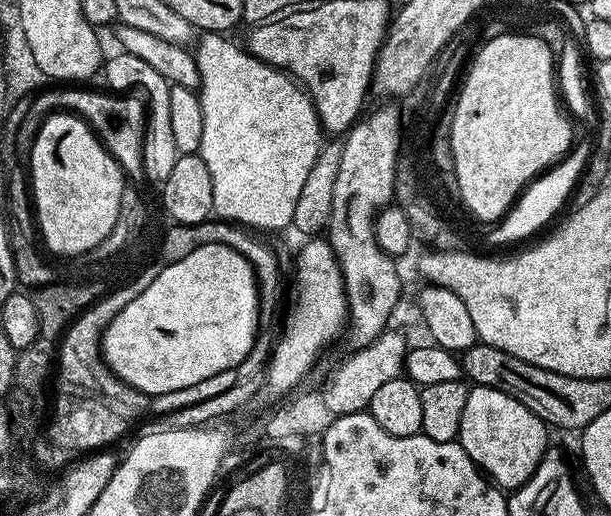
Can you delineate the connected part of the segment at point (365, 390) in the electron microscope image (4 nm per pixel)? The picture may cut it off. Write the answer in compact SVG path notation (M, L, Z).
M405 331L382 332L365 348L351 351L351 356L327 378L326 389L320 392L322 403L334 416L367 411L376 390L380 390L380 386L392 382L397 376L403 375L407 351L408 339Z

